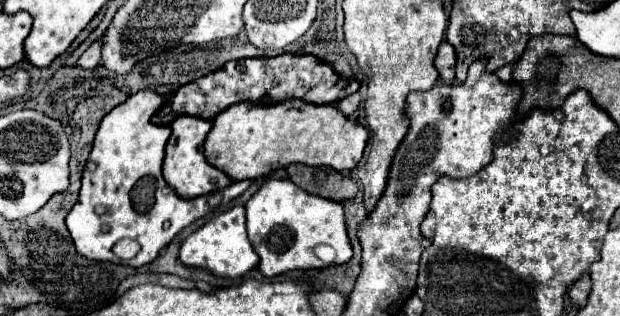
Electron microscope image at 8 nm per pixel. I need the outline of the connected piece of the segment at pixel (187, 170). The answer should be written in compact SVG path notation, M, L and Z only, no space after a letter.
M177 117L171 123L171 137L167 141L165 159L163 159L163 177L167 185L173 187L173 191L183 199L209 195L209 193L215 193L217 189L225 189L227 185L231 185L231 179L223 171L211 167L205 161L203 141L209 129L211 129L211 121L205 121L199 117Z

